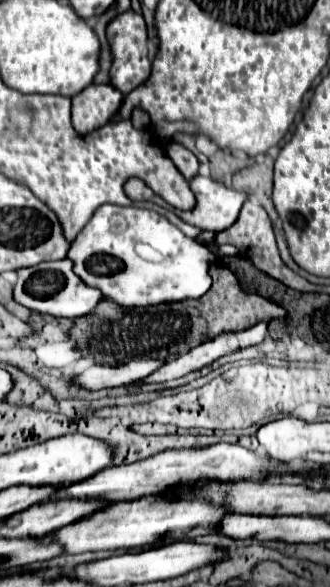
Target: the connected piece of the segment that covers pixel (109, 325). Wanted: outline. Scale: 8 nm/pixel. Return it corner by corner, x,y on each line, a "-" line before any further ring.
213,263
209,273
213,285
209,293
199,299
161,303
153,307
121,307
115,301
105,299
93,313
75,319
71,337
79,343
85,357
97,357
97,361
105,365
123,365
137,357
159,359
173,353
187,353
223,331
241,331
259,321
267,323
275,317
285,317
283,307
261,295
245,293
237,283
237,277
225,265

